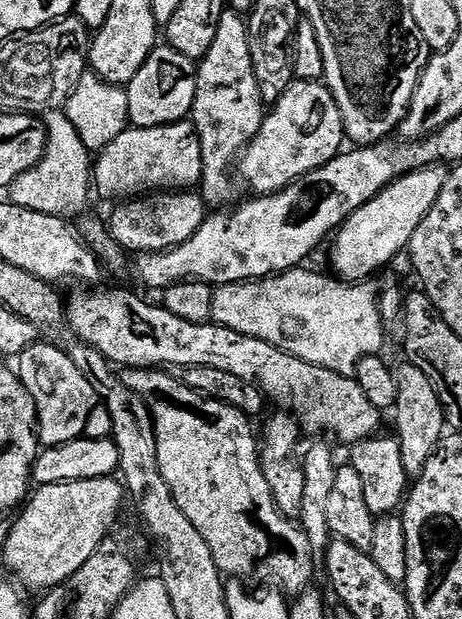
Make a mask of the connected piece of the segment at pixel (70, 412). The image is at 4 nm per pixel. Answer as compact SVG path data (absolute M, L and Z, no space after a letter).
M36 341L18 356L17 363L18 377L29 389L38 411L40 444L43 447L56 447L82 438L87 430L89 414L99 406L101 400L95 386L73 364L66 350Z

